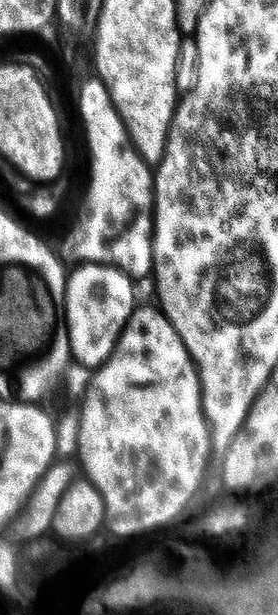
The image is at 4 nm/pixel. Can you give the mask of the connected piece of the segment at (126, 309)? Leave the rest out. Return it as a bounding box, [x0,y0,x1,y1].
[66,263,136,369]

